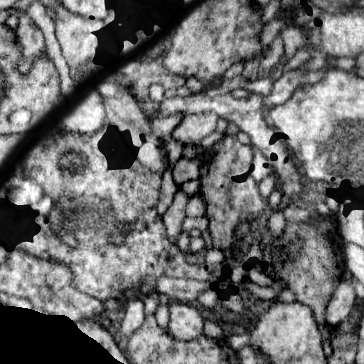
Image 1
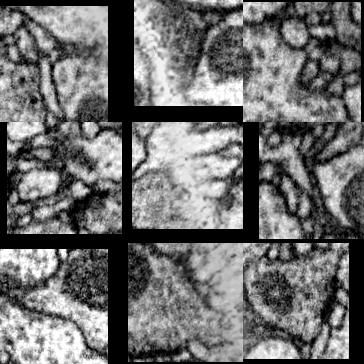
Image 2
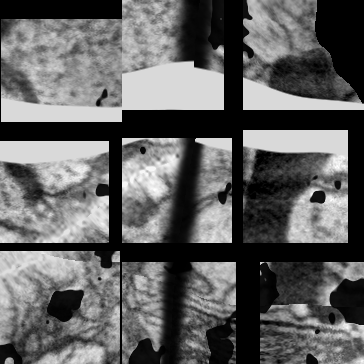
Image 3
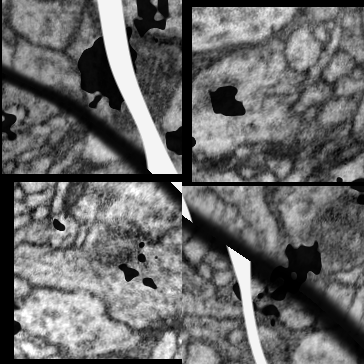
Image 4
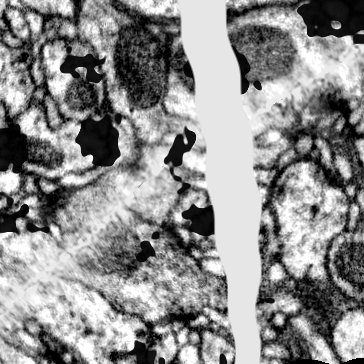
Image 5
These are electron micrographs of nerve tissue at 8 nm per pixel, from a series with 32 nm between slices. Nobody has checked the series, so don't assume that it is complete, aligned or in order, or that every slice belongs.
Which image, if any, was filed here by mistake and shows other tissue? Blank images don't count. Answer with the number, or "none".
3

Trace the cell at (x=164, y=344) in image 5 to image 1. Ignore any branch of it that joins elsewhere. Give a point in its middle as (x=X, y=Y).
(x=135, y=310)

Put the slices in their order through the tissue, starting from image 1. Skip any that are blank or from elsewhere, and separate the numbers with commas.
1, 4, 2, 5

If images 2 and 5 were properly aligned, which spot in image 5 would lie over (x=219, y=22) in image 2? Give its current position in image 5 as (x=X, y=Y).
(x=232, y=25)

